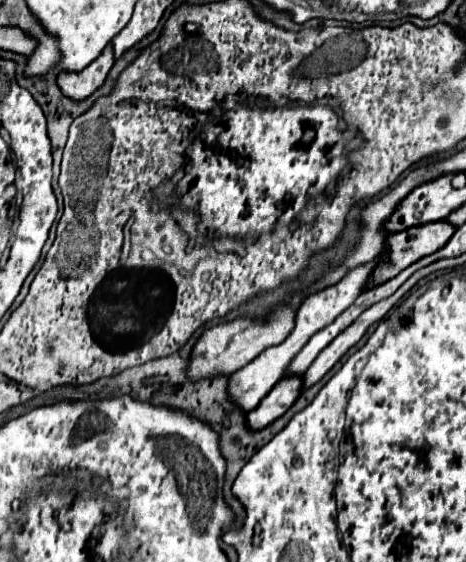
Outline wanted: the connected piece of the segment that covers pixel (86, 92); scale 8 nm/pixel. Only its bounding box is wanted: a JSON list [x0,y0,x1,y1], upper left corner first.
[57,44,115,100]

